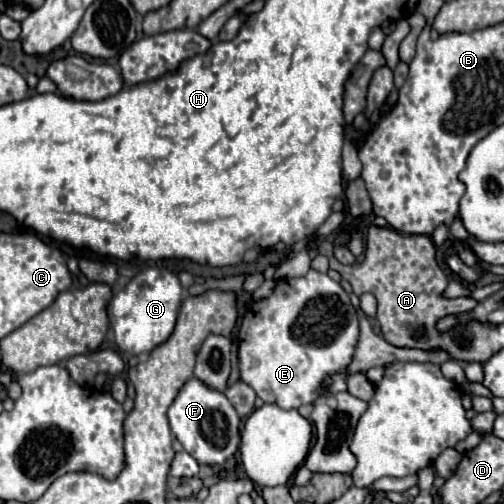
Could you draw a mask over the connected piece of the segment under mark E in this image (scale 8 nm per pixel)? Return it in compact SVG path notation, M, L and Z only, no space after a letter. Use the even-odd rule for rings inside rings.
M311 269L307 275L295 277L295 301L293 287L283 279L277 281L271 297L255 301L245 313L239 329L241 381L251 385L257 397L261 397L265 403L275 403L281 409L297 409L301 405L313 403L321 395L317 393L317 389L325 375L333 375L333 385L329 387L331 393L345 391L343 367L347 367L347 363L351 361L357 341L359 341L359 317L349 301L349 295L327 273Z

